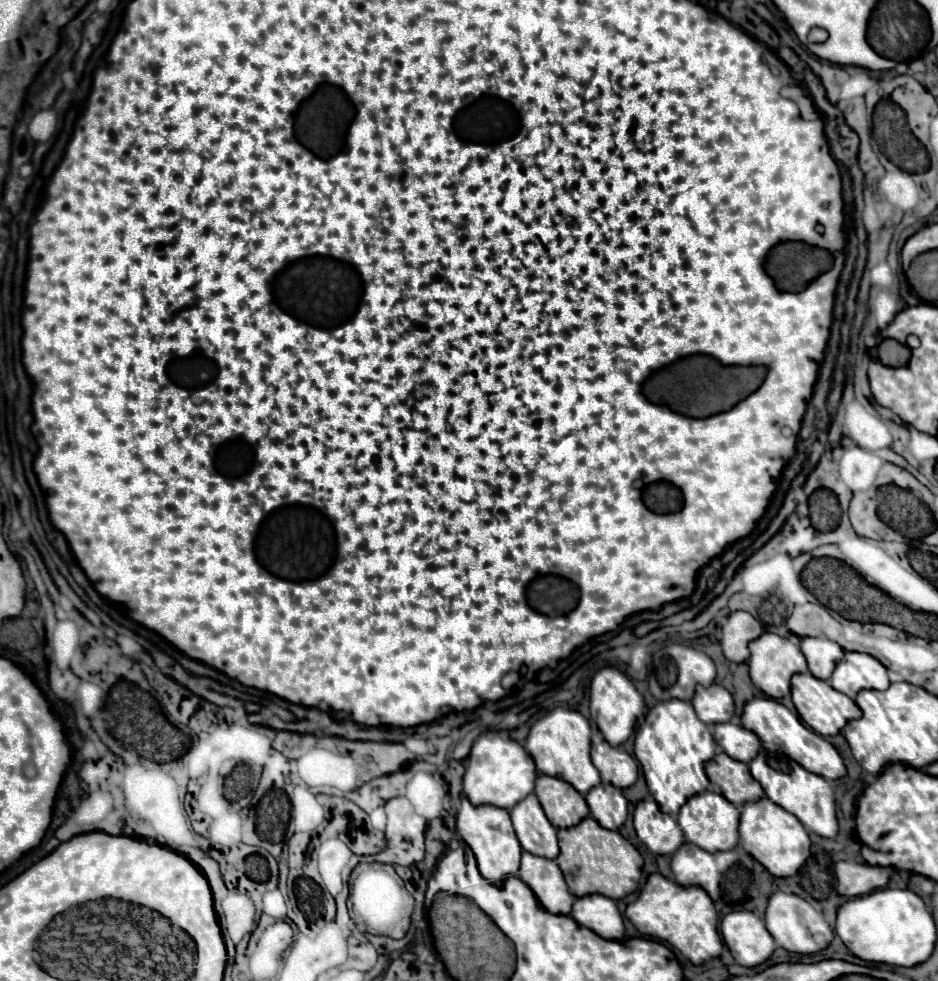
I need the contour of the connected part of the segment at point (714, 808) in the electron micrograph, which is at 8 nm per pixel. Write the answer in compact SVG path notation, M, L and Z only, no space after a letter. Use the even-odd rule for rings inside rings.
M704 791L686 801L686 805L678 813L678 825L682 827L686 841L692 841L694 845L708 849L708 853L716 853L716 849L734 849L736 847L738 817L740 817L738 809L728 799L724 799L722 795L718 795L714 791Z

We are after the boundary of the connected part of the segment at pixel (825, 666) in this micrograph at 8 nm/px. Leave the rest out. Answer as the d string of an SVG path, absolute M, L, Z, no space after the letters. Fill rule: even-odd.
M802 637L802 653L814 677L828 679L836 663L844 657L844 649L826 637Z

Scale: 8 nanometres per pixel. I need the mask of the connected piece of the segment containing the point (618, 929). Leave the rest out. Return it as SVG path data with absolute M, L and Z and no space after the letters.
M592 895L592 897L578 897L572 905L570 917L574 917L580 925L592 929L596 935L604 939L622 939L624 937L624 923L616 903L608 897Z

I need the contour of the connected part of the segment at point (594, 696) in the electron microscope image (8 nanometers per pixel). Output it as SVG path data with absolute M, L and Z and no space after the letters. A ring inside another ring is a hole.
M604 667L592 677L590 683L590 711L604 739L610 745L618 747L632 735L636 719L644 711L644 699L622 671L618 671L616 667Z

